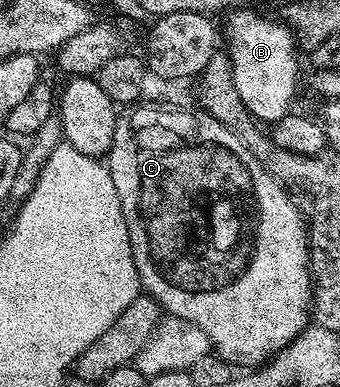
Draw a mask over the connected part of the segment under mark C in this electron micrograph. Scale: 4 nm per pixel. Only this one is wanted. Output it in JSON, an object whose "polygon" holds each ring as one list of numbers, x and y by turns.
{"polygon":[[147,102,139,103,137,106,130,106,125,109,117,117,115,122,115,137,112,138,111,148,108,153,108,167,110,173,112,174,112,182,116,186,116,194,120,198,122,203,122,213,124,214,124,222,128,226,128,238,130,239,130,251,128,253,129,259,132,258,132,266,138,272,138,282,139,285,144,289,145,295,148,295,157,300,159,305,169,315,179,316,185,320,190,320,196,326,200,326,200,330,208,336,208,342,210,343,211,349,218,356,227,362,231,366,237,366,239,364,242,370,256,369,261,365,266,364,267,361,273,359,278,352,284,350,302,331,305,330,307,325,311,323,312,320,312,281,310,278,310,246,308,243,308,225,298,207,294,203,293,196,274,180,269,174,268,170,264,170,264,166,260,166,260,162,252,154,252,150,248,150,248,146,244,146,244,142,240,142,240,138,232,130,228,130,220,122,216,122,216,118,212,118,208,113,195,110,195,112,189,112,186,108,157,108,154,104,146,104]]}

